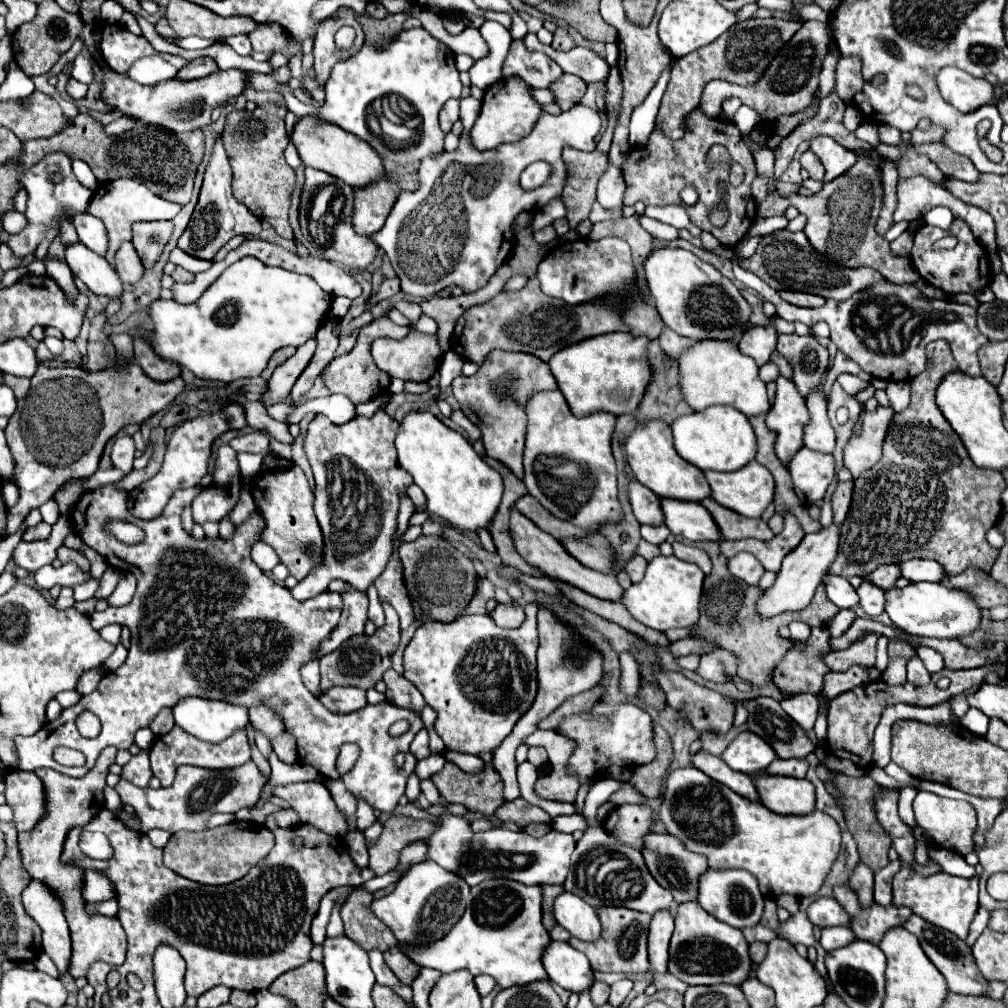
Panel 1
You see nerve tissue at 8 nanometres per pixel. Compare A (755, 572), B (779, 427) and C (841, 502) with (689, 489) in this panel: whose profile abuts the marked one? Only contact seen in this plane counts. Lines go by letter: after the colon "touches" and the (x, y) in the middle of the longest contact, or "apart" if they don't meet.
A: apart
B: apart
C: apart

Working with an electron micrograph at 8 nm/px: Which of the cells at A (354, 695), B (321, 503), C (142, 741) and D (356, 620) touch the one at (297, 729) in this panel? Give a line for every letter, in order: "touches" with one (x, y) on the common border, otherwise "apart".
A: touches (337, 712)
B: touches (306, 599)
C: touches (136, 731)
D: touches (333, 628)

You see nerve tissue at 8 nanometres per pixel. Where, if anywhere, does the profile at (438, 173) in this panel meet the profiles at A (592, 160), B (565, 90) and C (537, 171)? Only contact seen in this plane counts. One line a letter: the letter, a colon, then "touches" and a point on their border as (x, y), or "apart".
A: touches (565, 163)
B: touches (571, 107)
C: touches (538, 185)

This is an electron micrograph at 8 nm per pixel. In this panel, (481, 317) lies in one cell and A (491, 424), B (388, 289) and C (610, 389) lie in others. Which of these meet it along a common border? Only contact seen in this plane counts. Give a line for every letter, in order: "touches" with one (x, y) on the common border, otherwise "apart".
A: touches (515, 351)
B: apart
C: touches (584, 339)

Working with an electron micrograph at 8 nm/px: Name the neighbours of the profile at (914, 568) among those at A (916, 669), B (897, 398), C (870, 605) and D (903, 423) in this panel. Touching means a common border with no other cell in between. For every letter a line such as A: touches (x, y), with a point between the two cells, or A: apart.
A: apart
B: apart
C: apart
D: touches (927, 559)

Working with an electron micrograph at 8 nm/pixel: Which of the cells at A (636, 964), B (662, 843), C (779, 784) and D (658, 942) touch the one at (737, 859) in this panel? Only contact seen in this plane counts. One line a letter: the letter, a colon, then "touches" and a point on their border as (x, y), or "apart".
A: apart
B: touches (687, 848)
C: touches (783, 814)
D: apart

